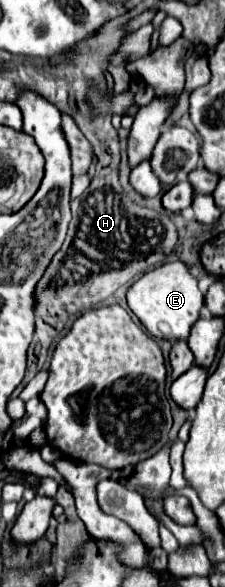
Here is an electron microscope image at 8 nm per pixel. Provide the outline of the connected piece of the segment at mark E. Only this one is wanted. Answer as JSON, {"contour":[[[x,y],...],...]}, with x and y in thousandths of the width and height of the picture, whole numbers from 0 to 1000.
{"contour":[[[782,443],[738,446],[684,457],[676,463],[649,463],[622,477],[604,477],[569,494],[569,521],[631,545],[631,552],[676,572],[800,579],[836,576],[853,552],[889,542],[907,501],[880,491],[880,477],[844,467],[844,457]]]}

